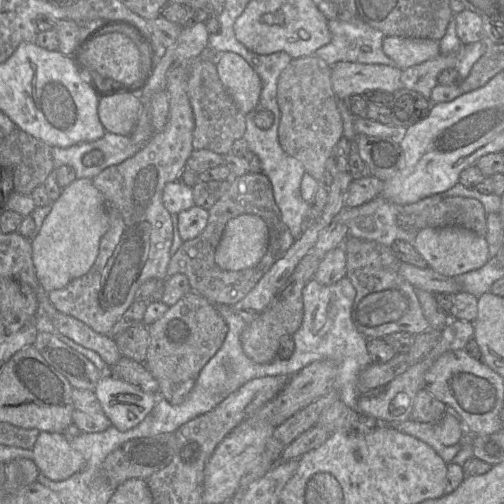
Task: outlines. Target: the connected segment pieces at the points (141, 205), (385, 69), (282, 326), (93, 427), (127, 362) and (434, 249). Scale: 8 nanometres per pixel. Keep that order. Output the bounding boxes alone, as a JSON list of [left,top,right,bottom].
[[48,61,195,335],[331,61,403,100],[240,252,320,364],[73,389,111,432],[108,357,159,394],[412,226,489,277]]

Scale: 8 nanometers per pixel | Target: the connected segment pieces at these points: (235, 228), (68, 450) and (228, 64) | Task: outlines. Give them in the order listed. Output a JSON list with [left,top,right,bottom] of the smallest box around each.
[[215,214,268,271],[32,431,86,481],[215,52,261,114]]

